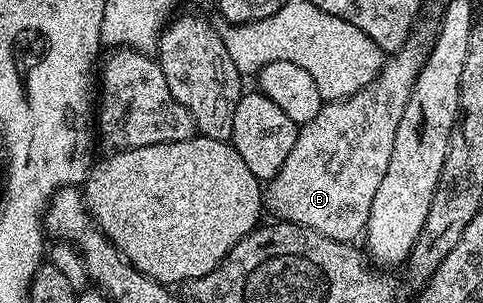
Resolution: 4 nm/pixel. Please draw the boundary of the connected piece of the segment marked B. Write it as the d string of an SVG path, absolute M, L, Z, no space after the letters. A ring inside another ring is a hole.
M405 42L383 61L382 71L372 84L360 88L360 92L352 96L325 103L312 120L301 123L288 160L284 160L277 176L265 183L265 209L269 213L271 210L279 219L306 226L337 242L357 243L366 233L372 200L376 200L376 188L380 188L380 180L384 180L384 172L388 172L392 144L396 144L396 127L400 125L400 116L404 116L404 108L408 108L416 76L420 76L420 68L424 68L427 53L427 43Z

